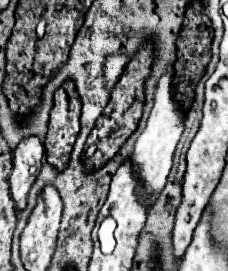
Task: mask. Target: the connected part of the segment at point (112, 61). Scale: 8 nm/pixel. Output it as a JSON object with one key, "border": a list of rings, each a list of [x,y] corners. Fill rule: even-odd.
{"border":[[[111,56],[105,62],[105,78],[107,78],[107,90],[111,90],[115,86],[115,82],[119,80],[123,68],[127,64],[125,56]]]}

